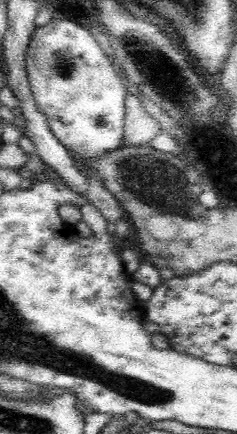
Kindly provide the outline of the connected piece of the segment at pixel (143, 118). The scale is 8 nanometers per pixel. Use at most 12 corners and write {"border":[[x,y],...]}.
{"border":[[126,92],[122,145],[148,145],[160,126]]}

